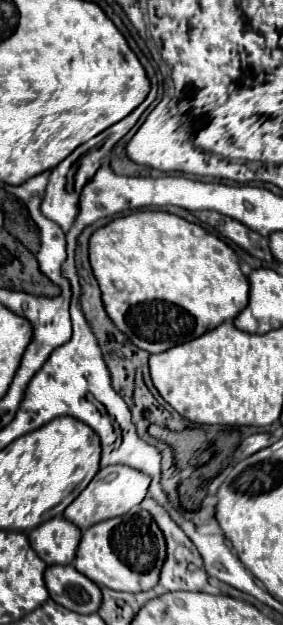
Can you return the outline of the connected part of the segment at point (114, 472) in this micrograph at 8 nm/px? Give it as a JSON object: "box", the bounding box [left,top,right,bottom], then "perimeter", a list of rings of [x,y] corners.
{"box":[64,466,150,528],"perimeter":[[[106,466],[92,478],[86,490],[80,492],[80,496],[64,510],[64,516],[70,522],[74,522],[78,528],[88,528],[96,522],[122,516],[144,500],[144,496],[148,494],[148,486],[150,486],[150,478],[144,472],[138,472],[130,466]]]}

